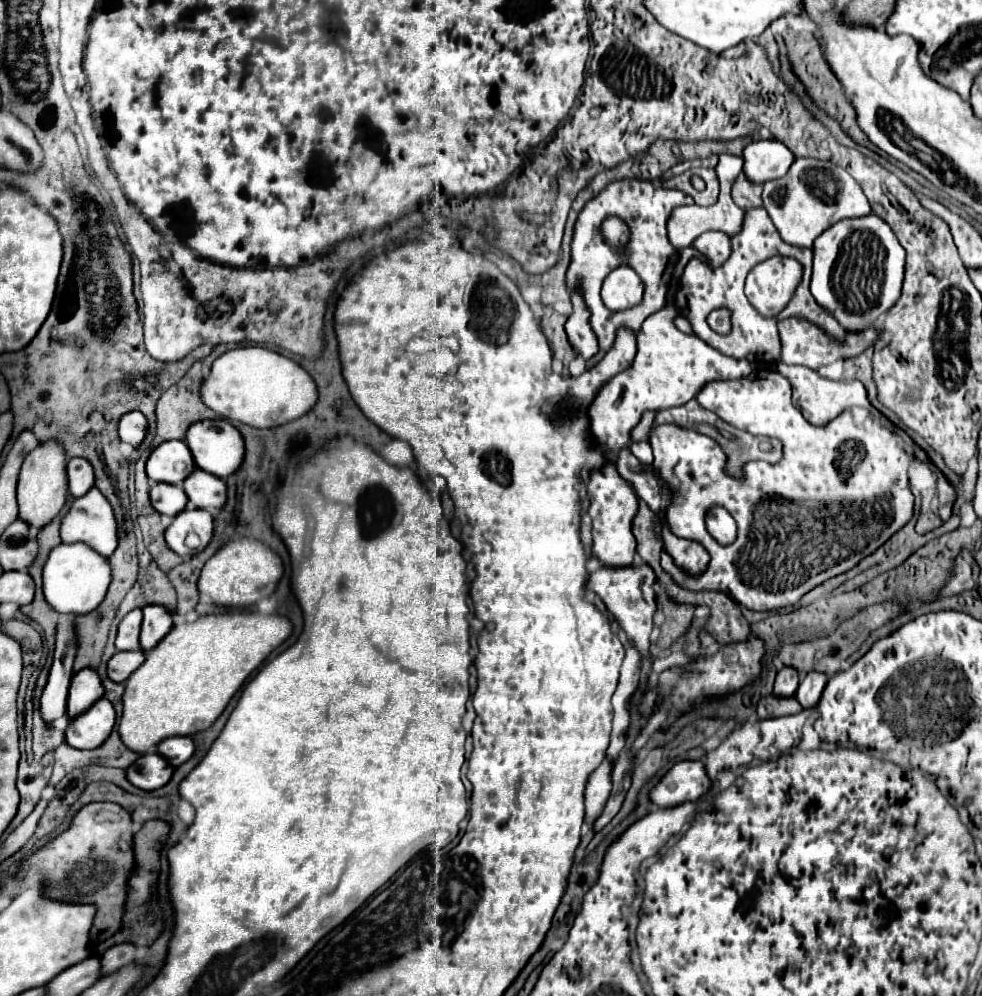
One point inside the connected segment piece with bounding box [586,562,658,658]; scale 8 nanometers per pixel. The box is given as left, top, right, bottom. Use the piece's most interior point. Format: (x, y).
(627, 592)

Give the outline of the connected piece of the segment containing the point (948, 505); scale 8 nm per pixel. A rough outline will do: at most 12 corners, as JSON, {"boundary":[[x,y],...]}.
{"boundary":[[936,470],[938,516],[942,522],[950,518],[954,490]]}

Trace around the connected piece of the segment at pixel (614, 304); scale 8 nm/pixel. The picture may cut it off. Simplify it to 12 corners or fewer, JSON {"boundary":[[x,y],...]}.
{"boundary":[[628,264],[602,284],[602,300],[616,312],[642,298],[642,282]]}

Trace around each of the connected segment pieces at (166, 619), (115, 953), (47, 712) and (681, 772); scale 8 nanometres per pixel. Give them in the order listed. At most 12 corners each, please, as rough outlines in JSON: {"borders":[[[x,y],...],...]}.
{"borders":[[[146,606],[140,646],[148,652],[172,628],[172,616]],[[136,946],[106,950],[100,974],[110,976],[136,960]],[[74,628],[56,636],[54,664],[40,698],[46,726],[66,714]],[[682,760],[650,790],[658,808],[710,790],[702,762]]]}

